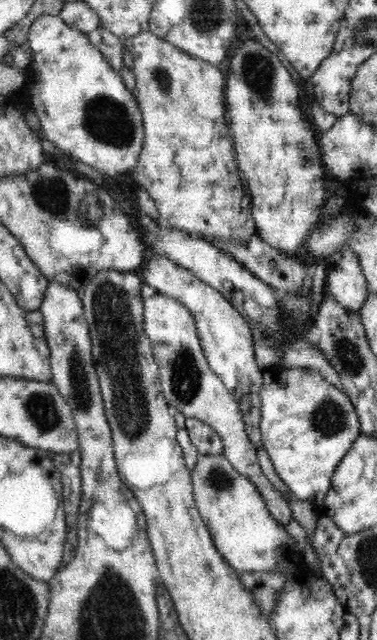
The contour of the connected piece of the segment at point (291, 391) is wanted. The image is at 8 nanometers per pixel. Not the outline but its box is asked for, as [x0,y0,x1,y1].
[259,365,361,510]

